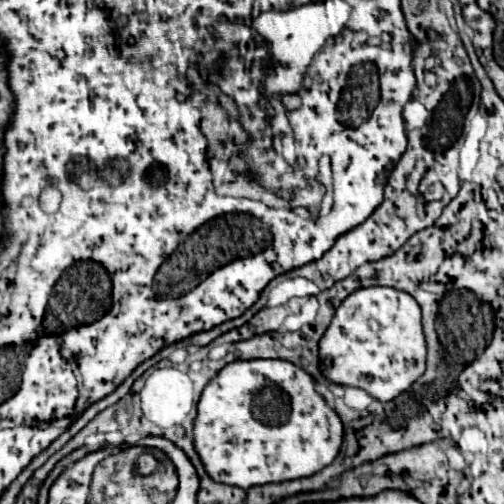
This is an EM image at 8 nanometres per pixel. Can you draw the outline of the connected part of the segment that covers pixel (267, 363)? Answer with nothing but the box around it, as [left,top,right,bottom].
[194,359,344,487]

